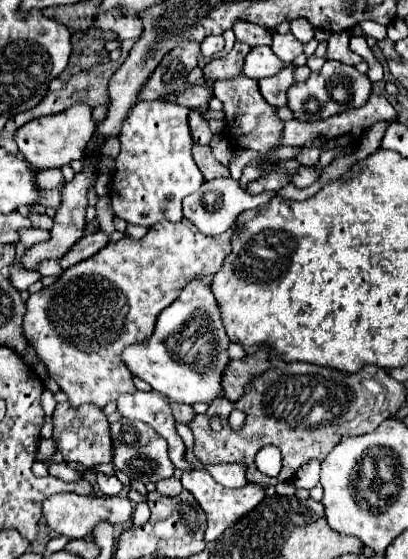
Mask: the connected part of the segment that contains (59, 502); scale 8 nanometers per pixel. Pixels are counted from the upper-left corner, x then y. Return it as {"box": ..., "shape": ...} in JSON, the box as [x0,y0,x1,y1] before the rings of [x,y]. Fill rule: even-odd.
{"box":[42,493,134,539],"shape":[[[56,493],[48,499],[44,499],[42,503],[42,515],[46,519],[46,525],[58,533],[64,535],[68,539],[82,539],[82,537],[90,537],[92,527],[106,519],[110,523],[124,523],[130,519],[134,507],[130,503],[128,497],[124,495],[116,495],[116,497],[84,497],[84,495],[76,495],[76,493]]]}

